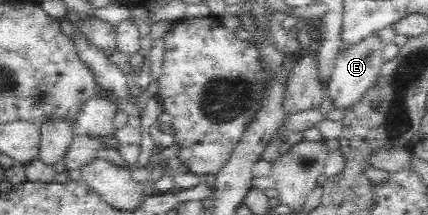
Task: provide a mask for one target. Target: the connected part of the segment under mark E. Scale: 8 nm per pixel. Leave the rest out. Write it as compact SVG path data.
M388 26L339 48L330 79L327 81L328 96L332 98L336 107L350 109L350 105L368 91L374 80L379 77L380 68L385 62L383 58L384 46L394 43L395 36L393 28Z

